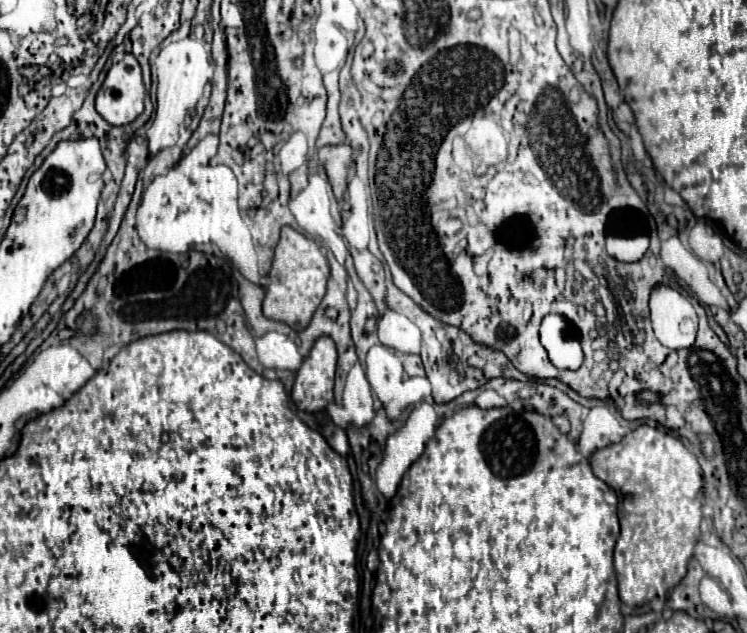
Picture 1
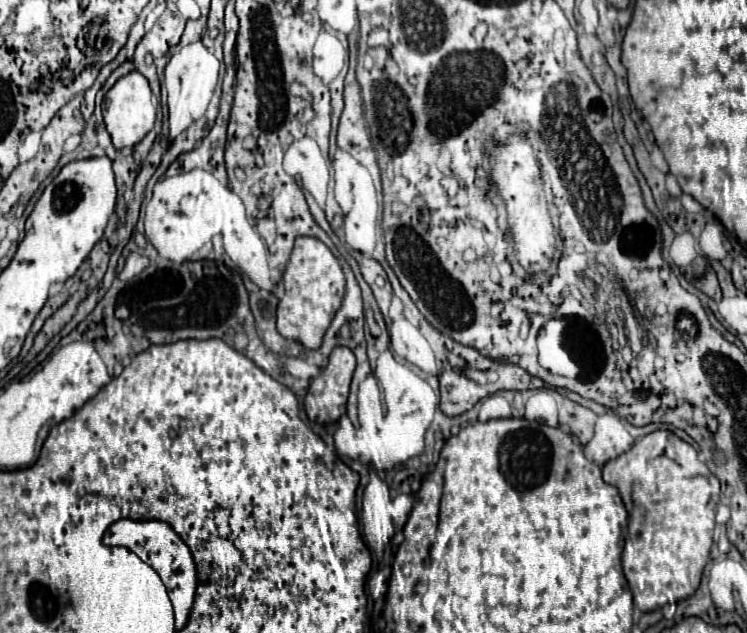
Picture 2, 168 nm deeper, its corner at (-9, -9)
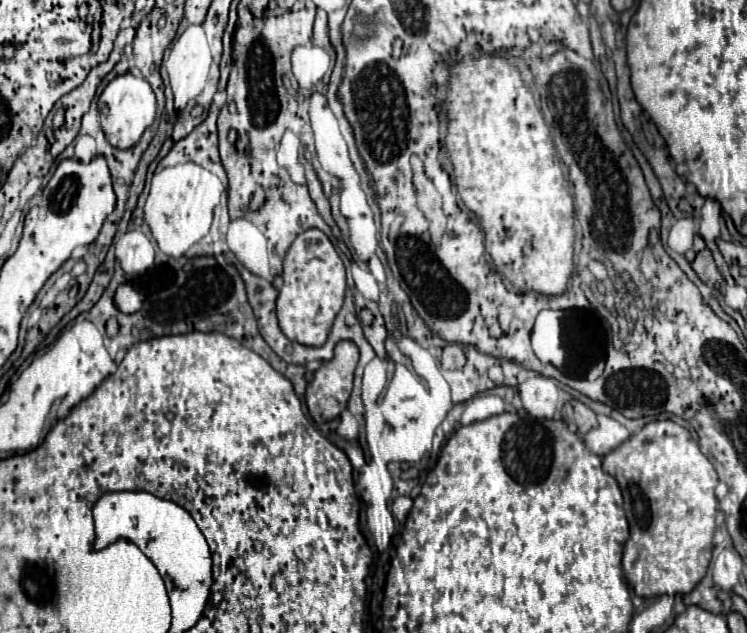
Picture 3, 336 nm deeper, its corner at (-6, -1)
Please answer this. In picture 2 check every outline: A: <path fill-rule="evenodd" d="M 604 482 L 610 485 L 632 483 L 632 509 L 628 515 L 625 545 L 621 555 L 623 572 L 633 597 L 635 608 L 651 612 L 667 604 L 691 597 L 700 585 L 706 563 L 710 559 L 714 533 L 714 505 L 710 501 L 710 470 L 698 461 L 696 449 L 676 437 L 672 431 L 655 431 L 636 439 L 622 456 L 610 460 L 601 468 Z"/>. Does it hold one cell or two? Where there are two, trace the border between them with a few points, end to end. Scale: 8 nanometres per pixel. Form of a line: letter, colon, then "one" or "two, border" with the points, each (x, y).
A: one

